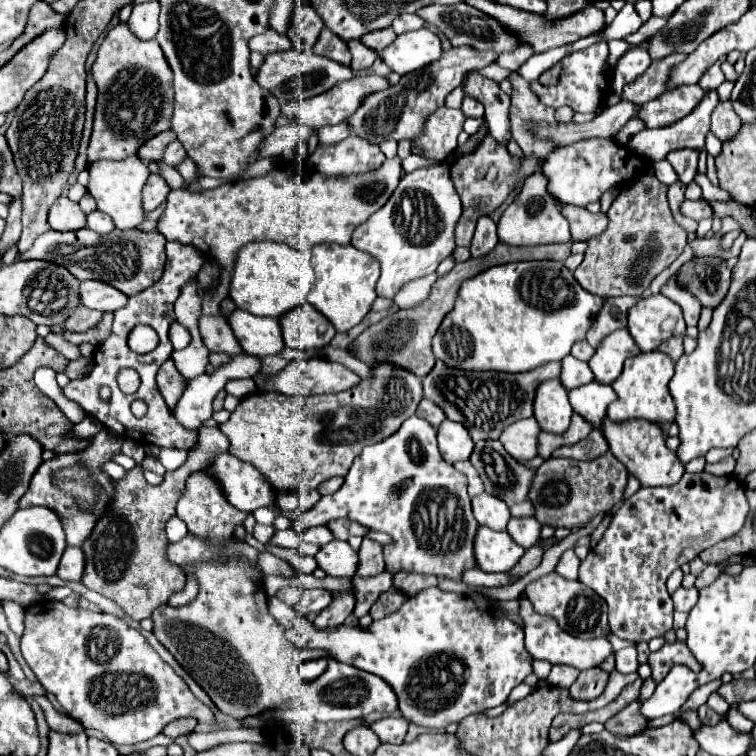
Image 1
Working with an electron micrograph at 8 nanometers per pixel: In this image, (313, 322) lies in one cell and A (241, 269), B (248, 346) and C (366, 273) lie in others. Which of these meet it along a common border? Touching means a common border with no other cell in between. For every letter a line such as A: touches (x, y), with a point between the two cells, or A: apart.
A: touches (293, 308)
B: touches (282, 333)
C: touches (322, 314)

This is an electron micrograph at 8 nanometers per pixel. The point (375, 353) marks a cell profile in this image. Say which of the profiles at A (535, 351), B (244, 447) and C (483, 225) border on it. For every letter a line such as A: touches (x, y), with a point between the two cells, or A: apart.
A: touches (477, 275)
B: touches (400, 368)
C: touches (488, 253)

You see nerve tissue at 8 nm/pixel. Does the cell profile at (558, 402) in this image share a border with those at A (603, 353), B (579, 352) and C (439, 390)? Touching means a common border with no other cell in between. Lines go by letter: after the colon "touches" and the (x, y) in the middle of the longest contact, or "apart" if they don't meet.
A: apart
B: apart
C: touches (535, 392)

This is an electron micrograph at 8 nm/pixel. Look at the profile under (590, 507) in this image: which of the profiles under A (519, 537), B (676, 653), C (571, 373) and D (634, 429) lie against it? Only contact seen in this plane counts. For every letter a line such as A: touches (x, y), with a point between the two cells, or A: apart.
A: touches (538, 521)
B: apart
C: apart
D: touches (619, 461)

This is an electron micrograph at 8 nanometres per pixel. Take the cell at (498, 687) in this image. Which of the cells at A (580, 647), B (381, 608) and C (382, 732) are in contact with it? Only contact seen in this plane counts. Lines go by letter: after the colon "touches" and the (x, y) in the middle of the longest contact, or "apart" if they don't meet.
A: touches (525, 644)
B: touches (391, 613)
C: touches (403, 717)

